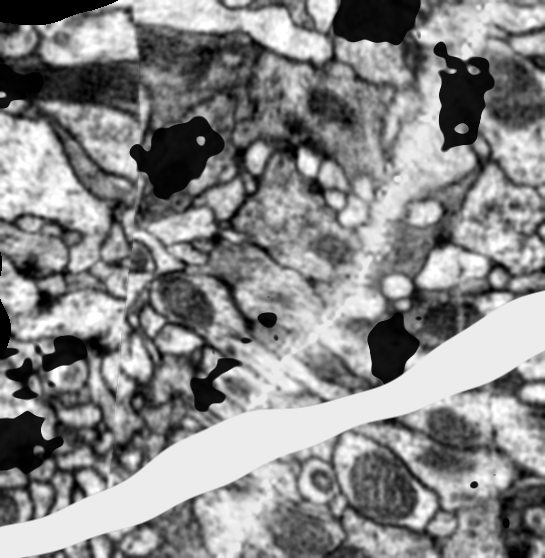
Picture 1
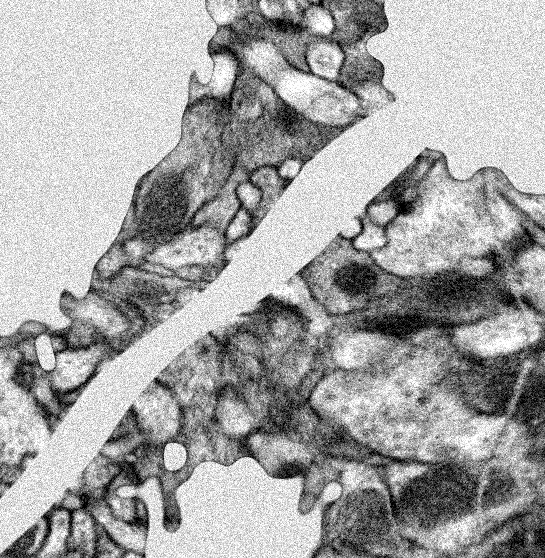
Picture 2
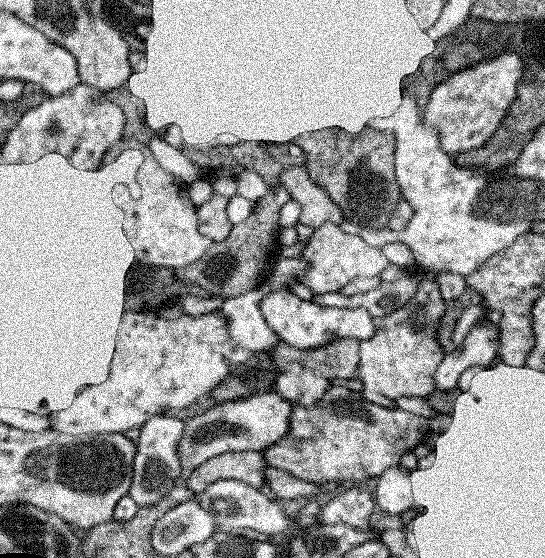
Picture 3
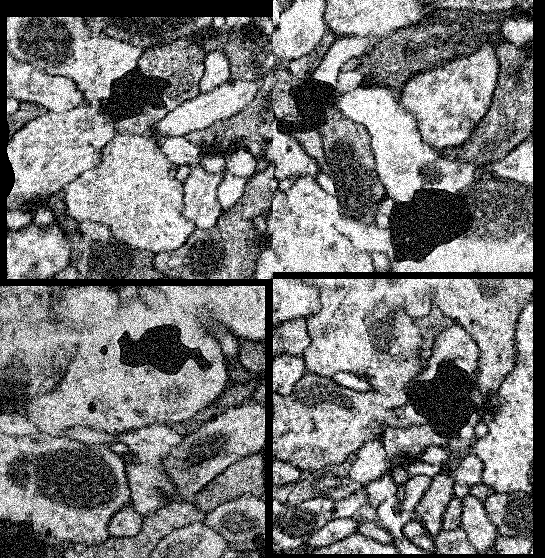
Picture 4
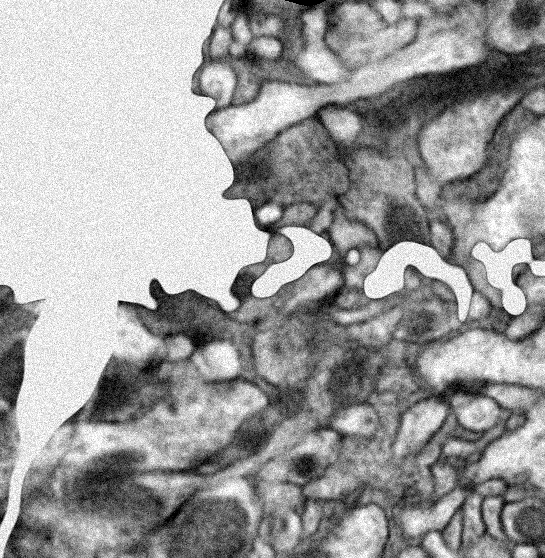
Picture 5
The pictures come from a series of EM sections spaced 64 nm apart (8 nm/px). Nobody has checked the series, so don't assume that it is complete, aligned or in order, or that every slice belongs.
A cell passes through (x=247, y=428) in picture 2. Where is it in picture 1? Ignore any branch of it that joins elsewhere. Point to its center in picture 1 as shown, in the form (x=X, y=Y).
(x=173, y=340)

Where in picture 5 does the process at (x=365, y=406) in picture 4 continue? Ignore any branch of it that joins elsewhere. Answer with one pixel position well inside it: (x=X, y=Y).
(x=372, y=461)

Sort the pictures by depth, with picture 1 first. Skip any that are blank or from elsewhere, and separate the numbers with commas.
1, 5, 2, 3, 4

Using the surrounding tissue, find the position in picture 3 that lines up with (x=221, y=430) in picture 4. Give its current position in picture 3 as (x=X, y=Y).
(x=218, y=419)

